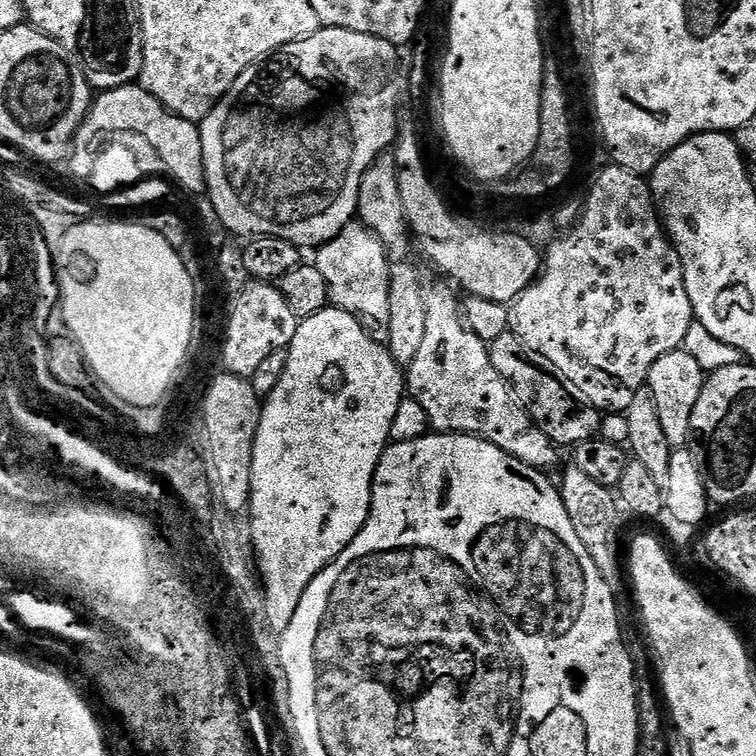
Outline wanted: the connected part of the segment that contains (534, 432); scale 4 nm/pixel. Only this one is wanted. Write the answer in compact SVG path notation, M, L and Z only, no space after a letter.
M436 292L427 297L427 302L426 335L414 362L407 365L406 392L411 399L418 402L418 406L422 406L422 410L426 410L429 425L440 434L480 436L498 446L498 450L506 450L506 454L530 466L552 470L556 464L557 449L552 441L546 438L546 434L542 434L542 430L534 426L530 414L526 414L526 410L520 405L514 390L504 381L502 374L494 370L494 362L490 362L488 357L488 344L468 329L461 301L456 301L448 292Z

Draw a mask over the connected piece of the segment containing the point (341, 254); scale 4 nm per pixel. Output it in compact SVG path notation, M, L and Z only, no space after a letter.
M353 222L347 224L344 229L325 244L315 249L314 263L318 270L322 270L322 278L328 283L328 299L331 307L340 308L346 314L350 314L366 330L366 334L374 342L387 345L390 334L390 270L392 264L388 256L389 249L367 228L365 224Z

